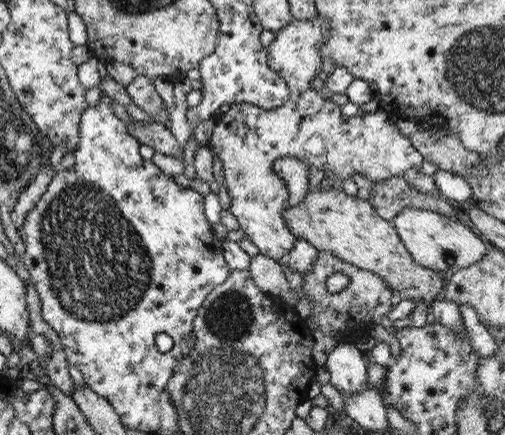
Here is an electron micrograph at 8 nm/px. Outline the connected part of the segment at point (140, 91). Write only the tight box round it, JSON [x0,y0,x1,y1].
[125,75,168,129]

